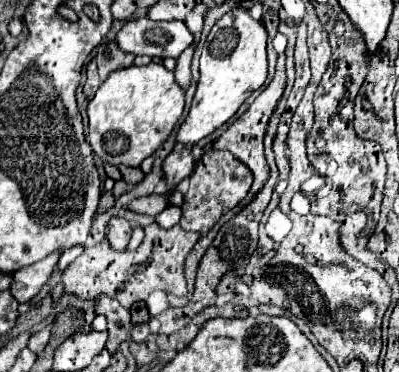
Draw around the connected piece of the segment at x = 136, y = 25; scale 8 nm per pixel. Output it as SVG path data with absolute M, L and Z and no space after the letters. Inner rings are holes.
M135 18L125 22L117 34L117 44L123 52L147 54L151 58L179 58L191 42L193 34L181 20L153 22L151 18Z

